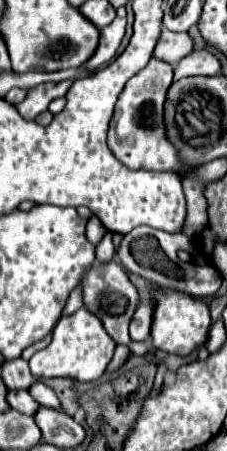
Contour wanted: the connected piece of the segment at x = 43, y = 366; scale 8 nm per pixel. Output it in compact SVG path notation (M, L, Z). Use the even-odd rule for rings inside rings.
M82 307L74 315L62 317L58 321L54 335L52 335L52 343L30 359L30 371L38 379L70 377L70 379L76 379L82 383L96 381L106 371L106 367L114 355L114 349L116 349L116 343L104 331L100 319Z

